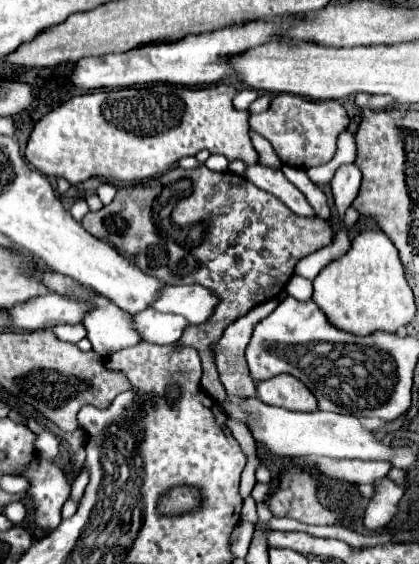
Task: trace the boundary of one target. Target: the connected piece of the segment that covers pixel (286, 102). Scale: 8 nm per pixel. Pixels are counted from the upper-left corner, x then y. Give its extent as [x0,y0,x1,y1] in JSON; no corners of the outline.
[250,94,350,168]

